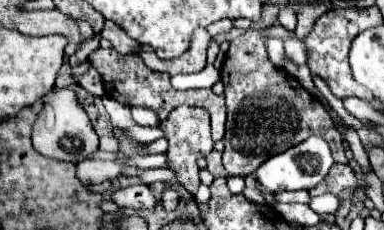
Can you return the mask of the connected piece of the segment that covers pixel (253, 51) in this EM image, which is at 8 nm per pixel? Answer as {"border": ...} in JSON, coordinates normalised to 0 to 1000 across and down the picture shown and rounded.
{"border":[[[688,122],[641,130],[630,157],[599,183],[599,217],[583,252],[573,339],[583,365],[594,522],[583,583],[583,670],[578,704],[599,765],[646,765],[688,713],[688,696],[781,626],[802,591],[839,591],[859,643],[875,704],[906,696],[891,643],[891,591],[870,557],[859,496],[844,461],[802,409],[786,365],[755,330],[745,304],[719,296],[688,209]]]}

